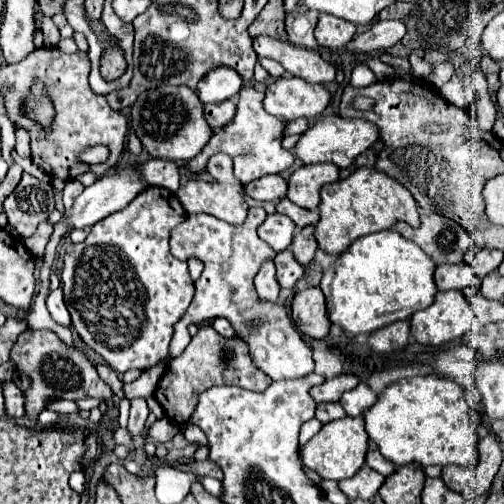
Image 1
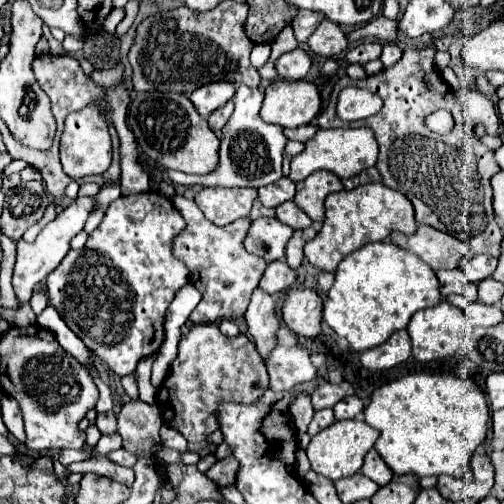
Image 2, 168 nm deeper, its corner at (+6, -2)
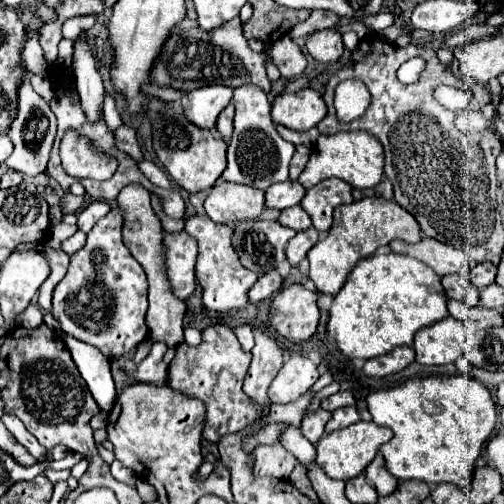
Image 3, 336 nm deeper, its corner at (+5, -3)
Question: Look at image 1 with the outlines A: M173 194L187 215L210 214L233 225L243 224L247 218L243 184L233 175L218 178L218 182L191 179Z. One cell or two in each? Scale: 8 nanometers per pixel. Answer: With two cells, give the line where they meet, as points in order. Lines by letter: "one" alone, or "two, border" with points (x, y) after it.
A: one

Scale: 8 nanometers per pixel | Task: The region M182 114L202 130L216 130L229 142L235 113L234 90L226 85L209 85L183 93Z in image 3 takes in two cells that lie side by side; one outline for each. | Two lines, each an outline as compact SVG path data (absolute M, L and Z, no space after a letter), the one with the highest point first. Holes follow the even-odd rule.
M209 85L183 93L182 114L202 130L215 130L219 114L232 102L234 90L226 85Z
M230 102L225 110L219 114L219 118L217 118L216 128L215 130L221 134L223 137L223 141L229 142L232 137L233 132L233 118L235 113L234 103Z

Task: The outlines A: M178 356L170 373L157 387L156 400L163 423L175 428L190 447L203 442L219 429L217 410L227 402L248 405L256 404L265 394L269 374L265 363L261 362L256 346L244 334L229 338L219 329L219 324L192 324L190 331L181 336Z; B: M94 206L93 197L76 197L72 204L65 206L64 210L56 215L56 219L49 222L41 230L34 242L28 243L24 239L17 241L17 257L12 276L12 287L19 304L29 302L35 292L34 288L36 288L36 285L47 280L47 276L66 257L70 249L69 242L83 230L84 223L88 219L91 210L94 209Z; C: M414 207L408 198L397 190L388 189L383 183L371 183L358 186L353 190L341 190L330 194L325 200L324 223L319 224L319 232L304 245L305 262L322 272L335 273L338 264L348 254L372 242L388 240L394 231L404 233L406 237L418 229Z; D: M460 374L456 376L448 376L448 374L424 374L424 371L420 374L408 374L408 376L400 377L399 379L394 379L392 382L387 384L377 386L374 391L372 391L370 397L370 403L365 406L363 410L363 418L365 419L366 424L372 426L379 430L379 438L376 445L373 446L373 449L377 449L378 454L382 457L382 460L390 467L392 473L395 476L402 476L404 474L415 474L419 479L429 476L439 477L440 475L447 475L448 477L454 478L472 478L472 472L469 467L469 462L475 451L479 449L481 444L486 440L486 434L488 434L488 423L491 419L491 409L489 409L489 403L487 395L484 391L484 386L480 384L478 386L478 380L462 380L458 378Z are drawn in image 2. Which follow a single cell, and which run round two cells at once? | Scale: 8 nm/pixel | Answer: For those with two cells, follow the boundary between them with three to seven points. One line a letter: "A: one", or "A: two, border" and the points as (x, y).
A: one
B: one
C: one
D: one

